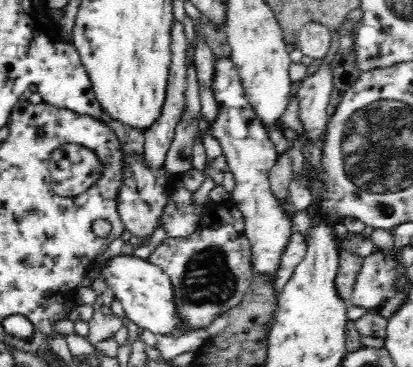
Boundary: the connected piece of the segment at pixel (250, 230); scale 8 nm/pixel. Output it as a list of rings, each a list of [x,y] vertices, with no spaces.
[[[216,58],[217,74],[213,78],[213,91],[221,105],[219,118],[211,126],[215,138],[223,145],[223,154],[233,174],[235,187],[228,202],[239,207],[245,219],[245,234],[251,243],[251,260],[255,273],[274,275],[280,256],[293,234],[293,223],[278,203],[270,189],[270,171],[278,162],[280,154],[275,143],[269,139],[266,126],[260,121],[248,101],[237,70],[229,58]]]

